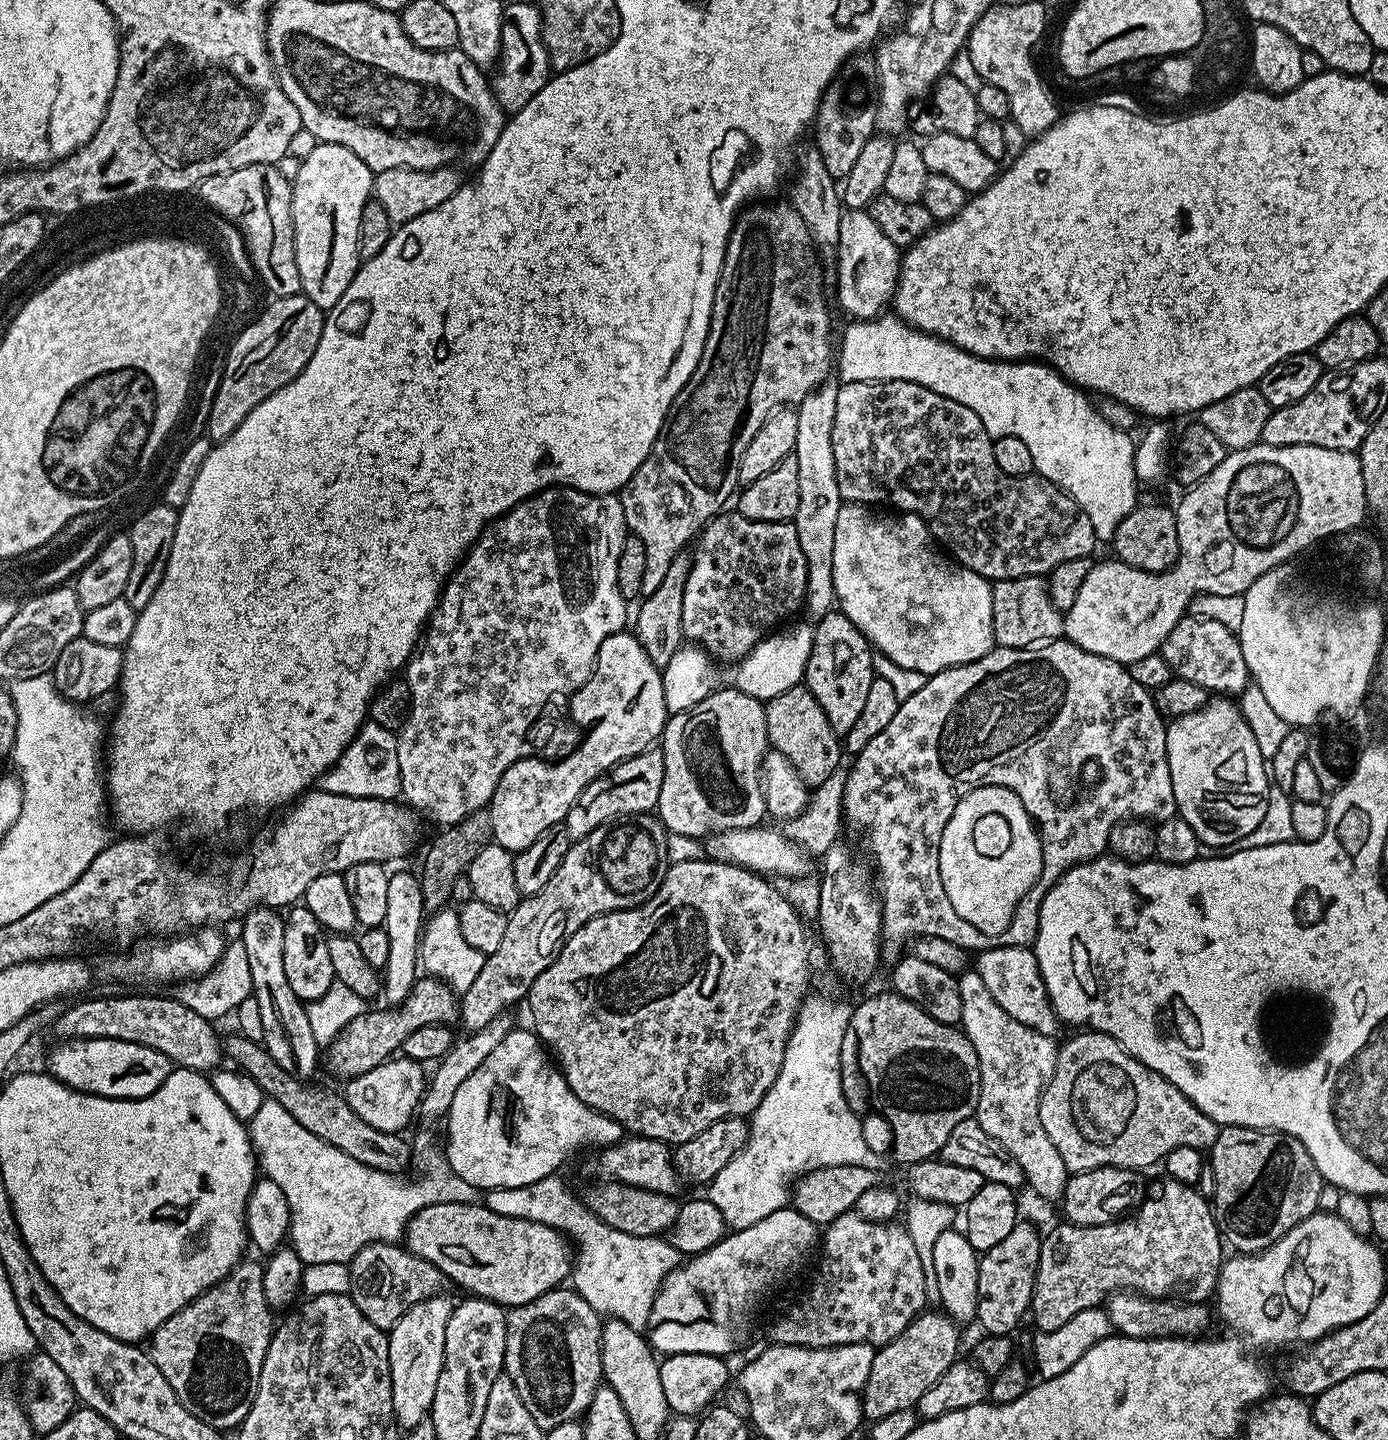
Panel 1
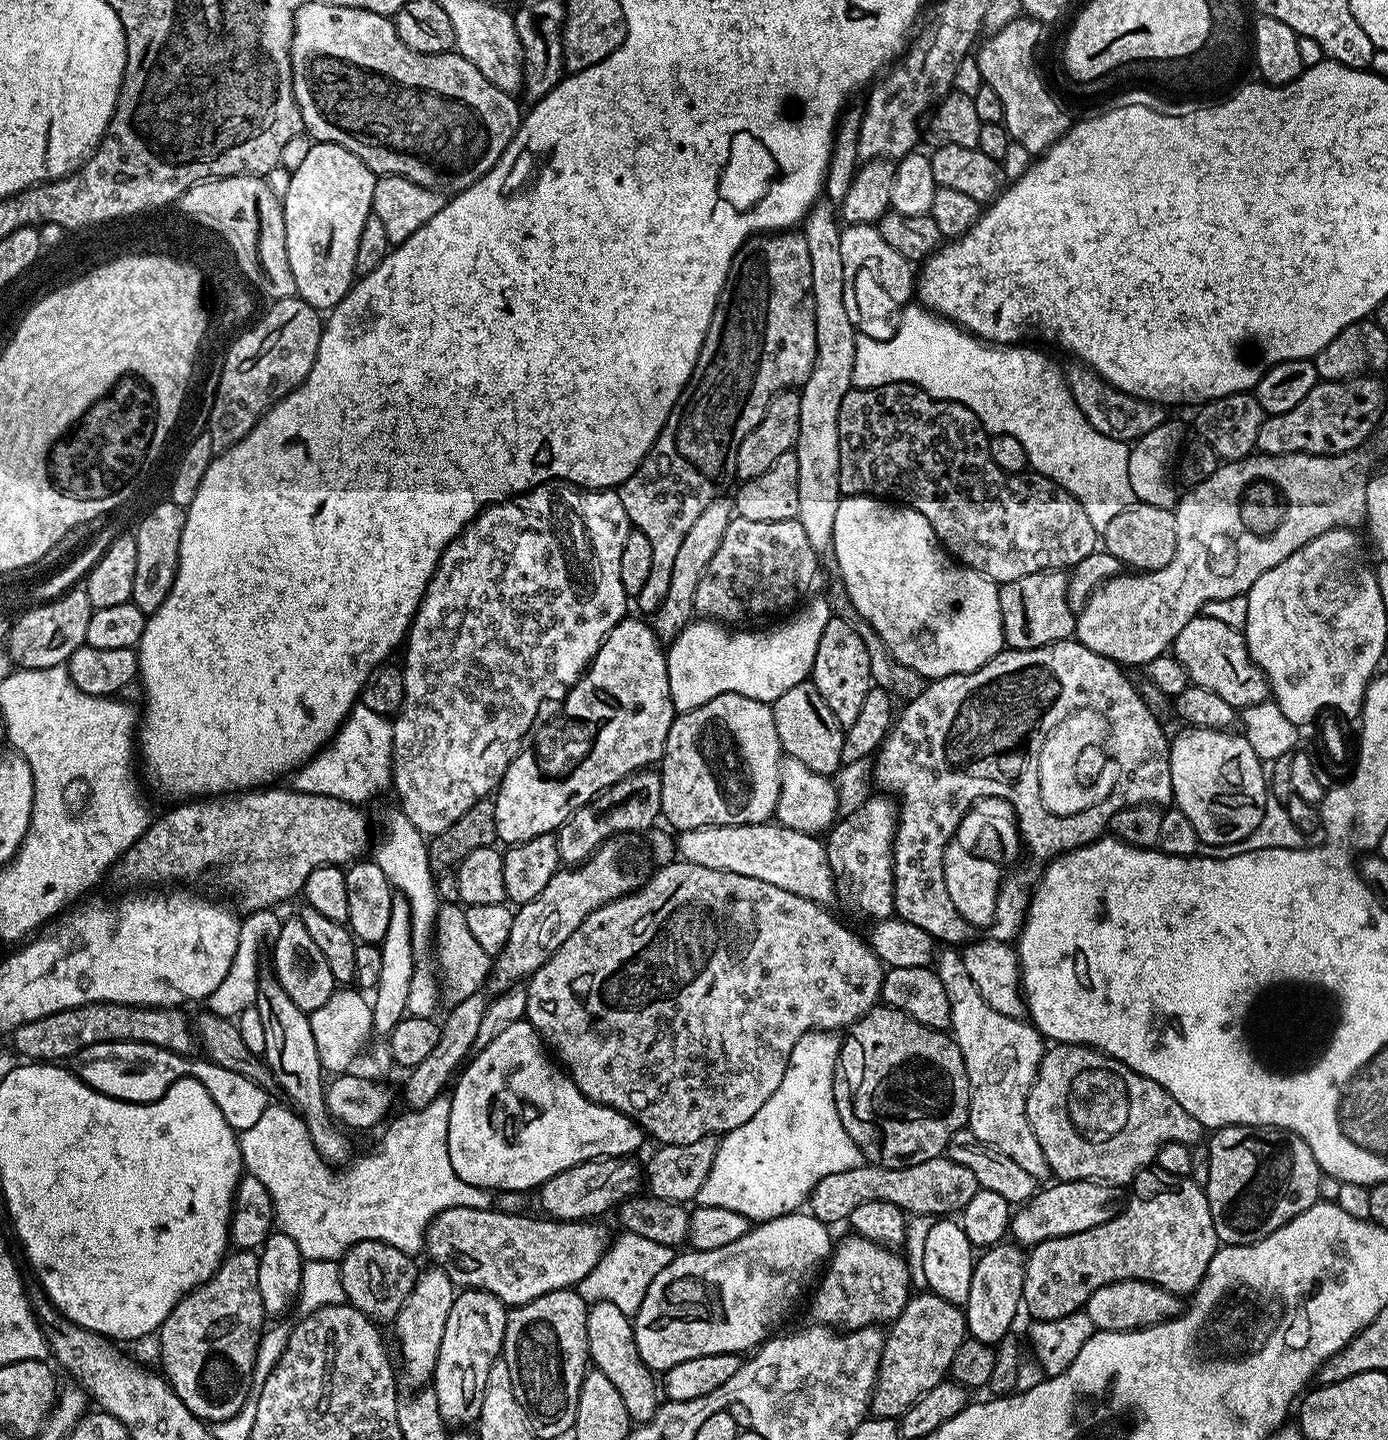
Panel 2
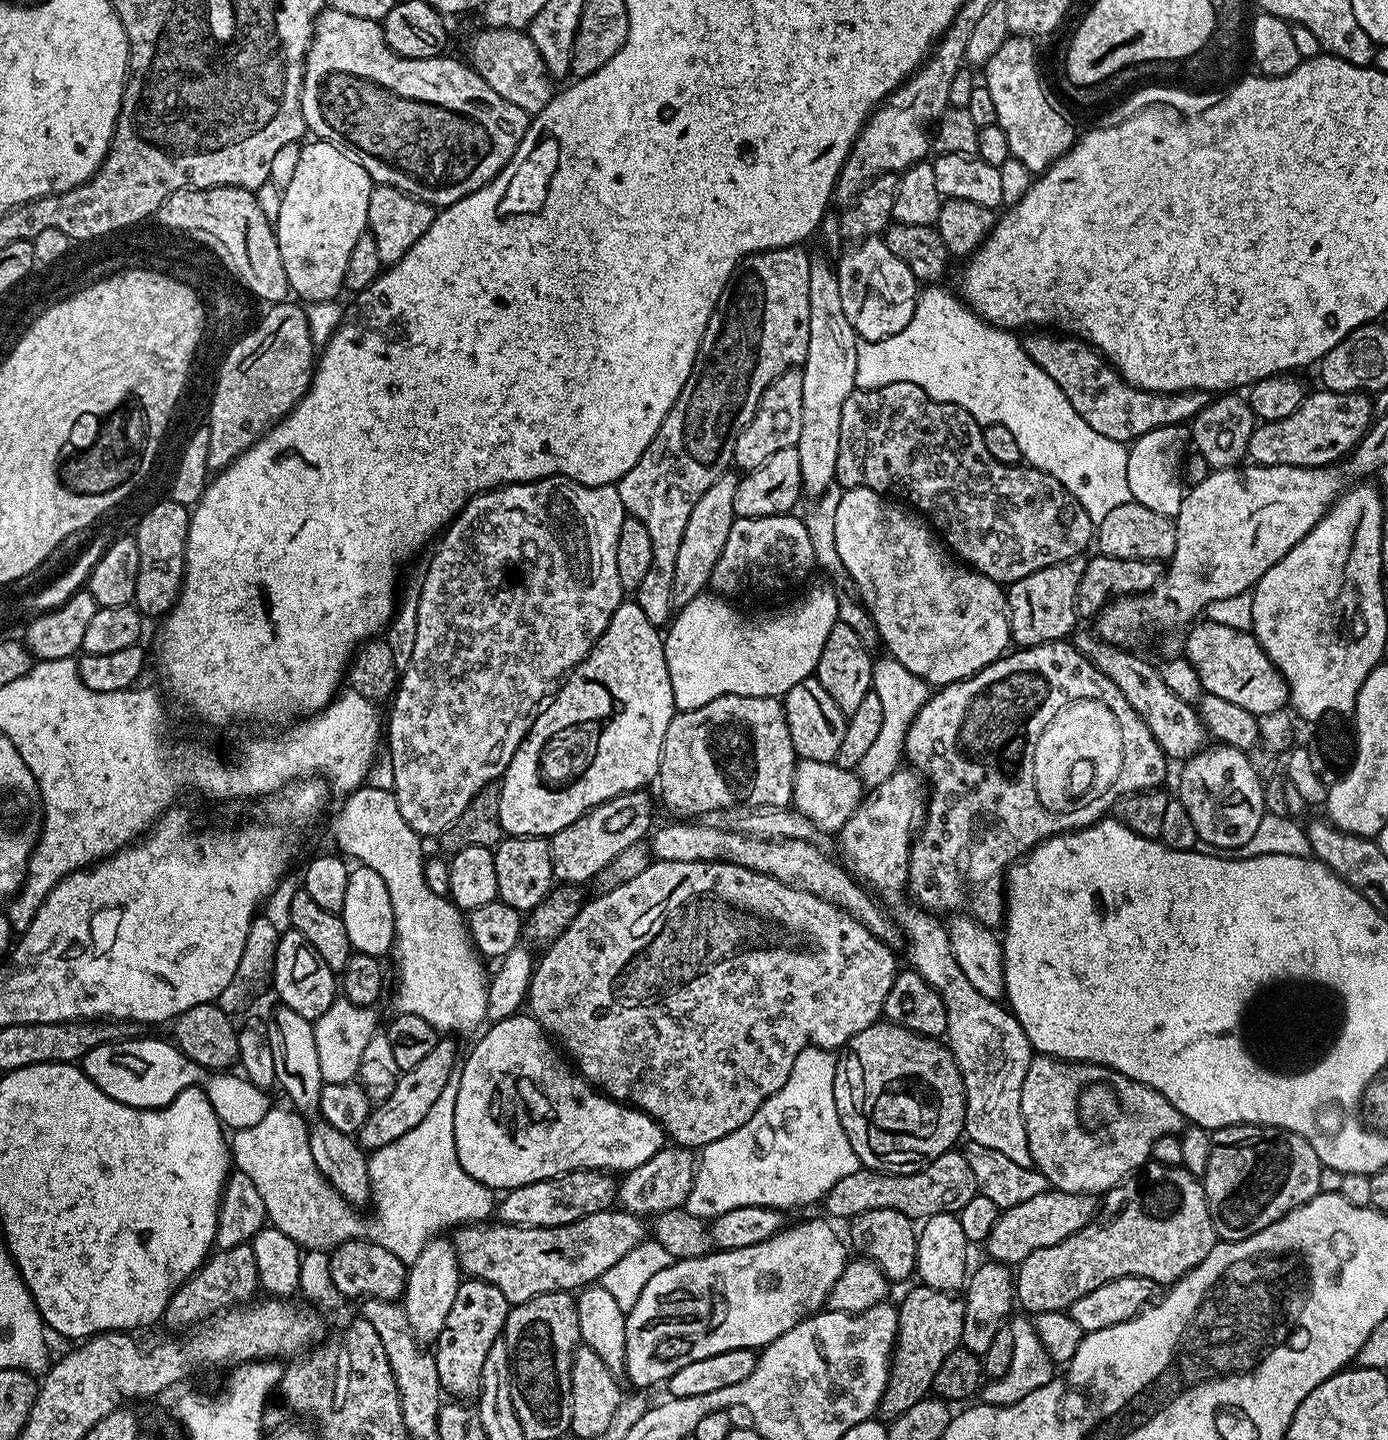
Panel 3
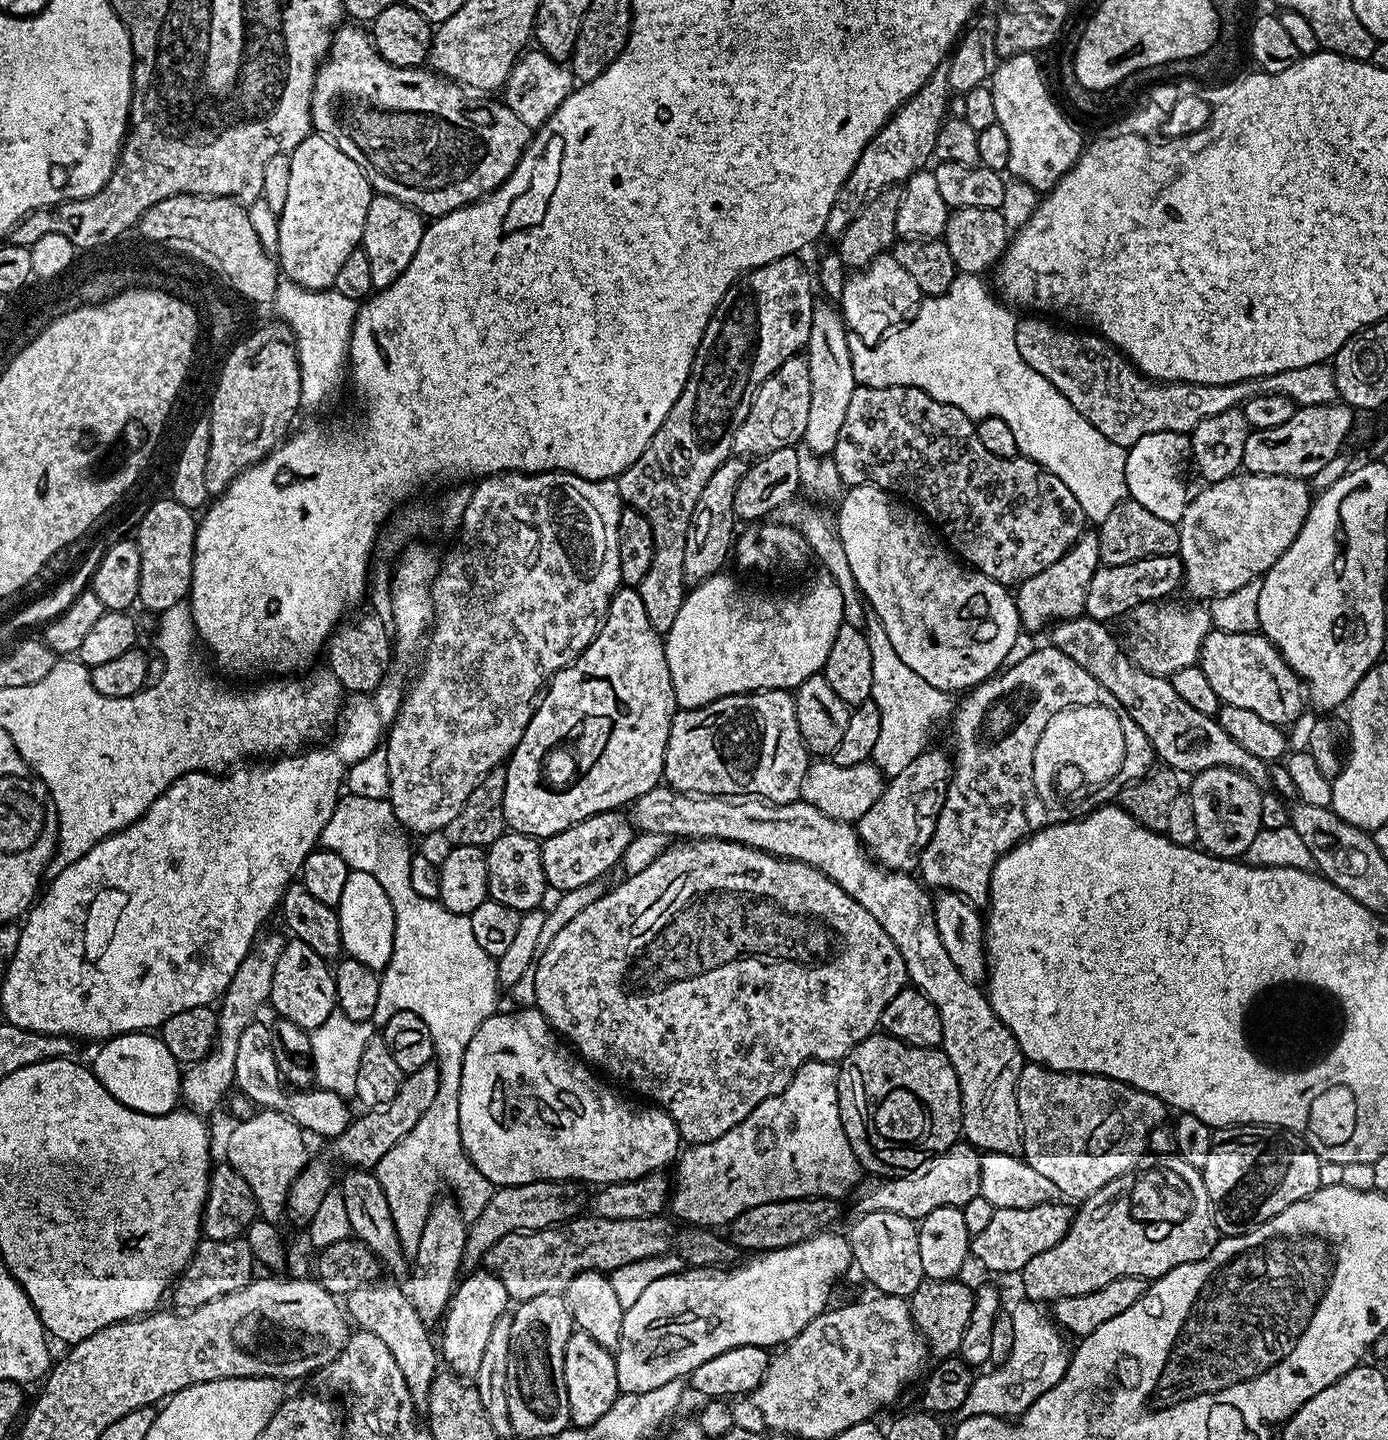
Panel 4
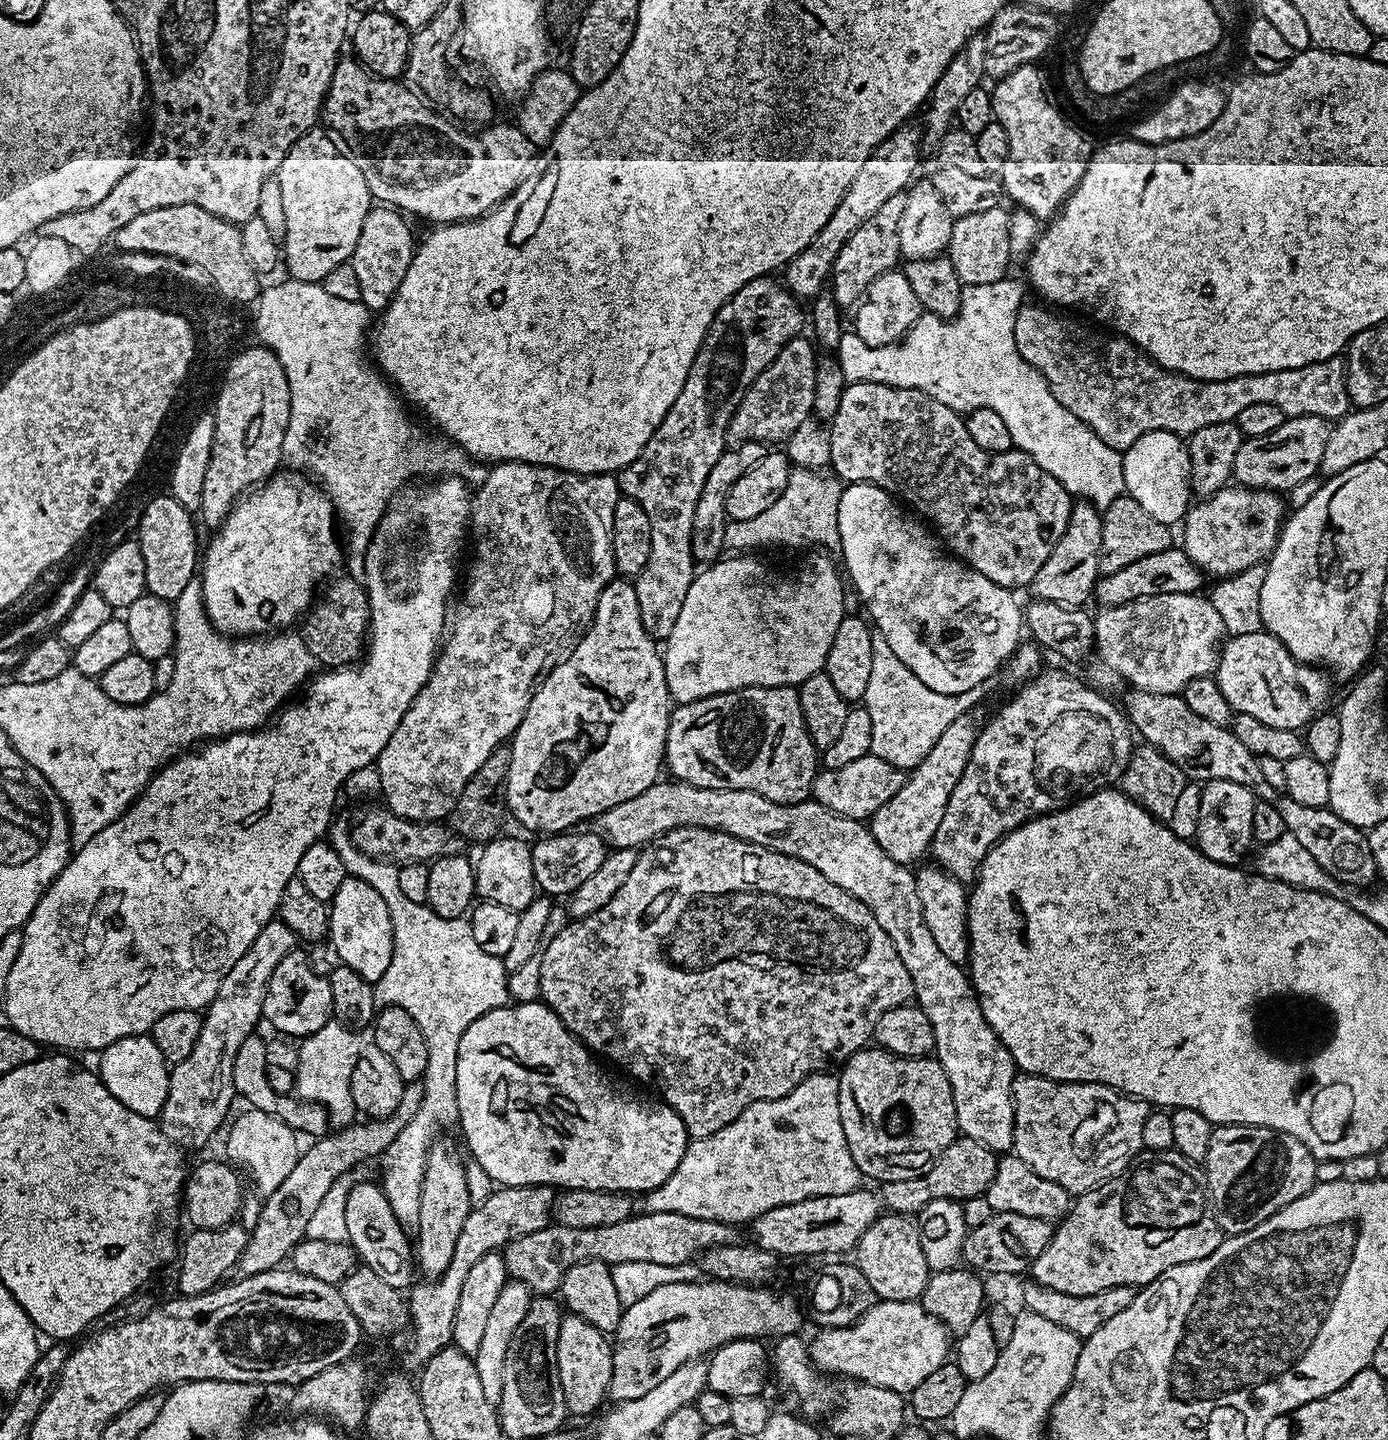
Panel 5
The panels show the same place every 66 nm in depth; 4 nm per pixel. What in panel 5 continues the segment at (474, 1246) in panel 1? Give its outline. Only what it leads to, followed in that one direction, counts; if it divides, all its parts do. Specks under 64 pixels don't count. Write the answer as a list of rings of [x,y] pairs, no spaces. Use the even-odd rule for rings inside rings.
[[[650,1212],[634,1214],[614,1226],[597,1228],[571,1228],[553,1223],[534,1234],[526,1234],[505,1244],[502,1255],[511,1279],[521,1280],[536,1294],[552,1294],[557,1291],[570,1266],[587,1260],[601,1260],[613,1265],[622,1262],[662,1262],[662,1266],[678,1266],[695,1261],[701,1252],[714,1246],[737,1243],[737,1229],[720,1220],[690,1218],[673,1212]]]

